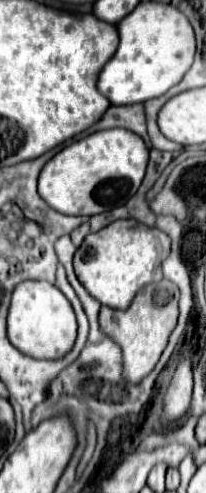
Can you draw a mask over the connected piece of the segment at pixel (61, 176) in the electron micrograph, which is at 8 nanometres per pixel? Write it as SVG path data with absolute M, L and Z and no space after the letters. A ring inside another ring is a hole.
M99 130L95 134L89 134L63 150L59 150L41 170L39 174L39 194L41 198L57 212L67 216L95 216L109 212L113 208L123 206L141 186L141 180L145 176L149 150L141 136L129 132L129 130Z

